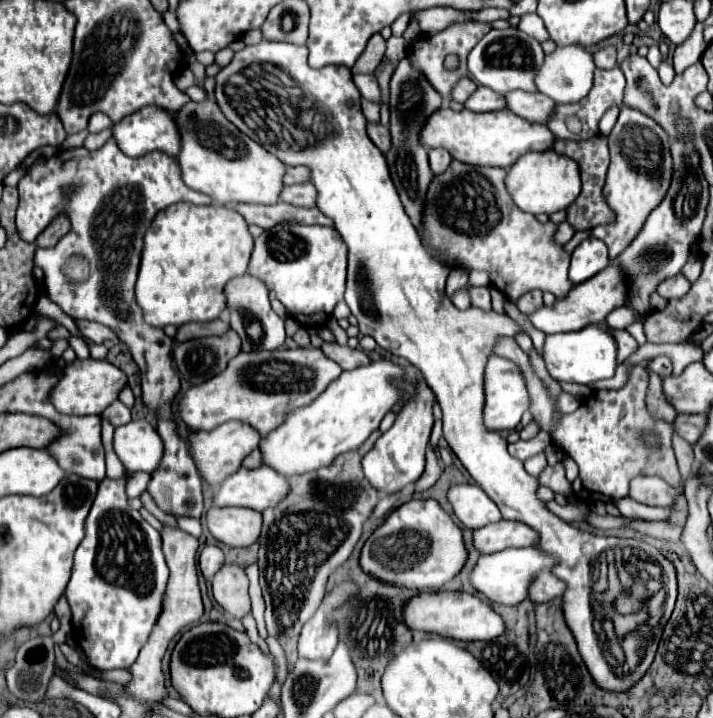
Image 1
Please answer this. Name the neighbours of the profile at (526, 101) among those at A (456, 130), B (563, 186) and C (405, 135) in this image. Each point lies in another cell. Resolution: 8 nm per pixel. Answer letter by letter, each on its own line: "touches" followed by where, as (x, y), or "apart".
A: touches (525, 118)
B: apart
C: apart

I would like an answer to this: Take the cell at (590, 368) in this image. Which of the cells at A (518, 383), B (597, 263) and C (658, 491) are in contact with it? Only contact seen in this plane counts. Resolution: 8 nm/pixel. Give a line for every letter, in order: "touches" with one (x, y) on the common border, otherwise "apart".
A: apart
B: apart
C: apart

